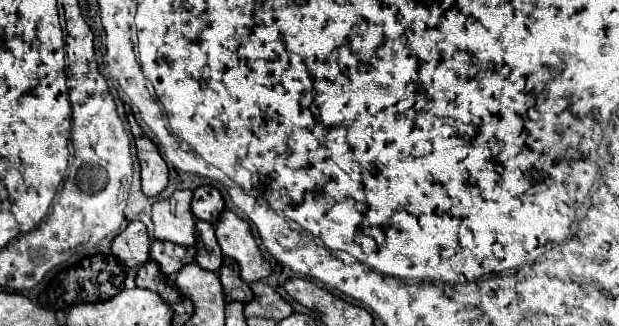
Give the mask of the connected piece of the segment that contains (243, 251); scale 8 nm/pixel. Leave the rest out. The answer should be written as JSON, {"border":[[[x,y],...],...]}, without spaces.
{"border":[[[225,209],[217,221],[217,241],[223,255],[239,263],[241,279],[245,283],[261,281],[271,275],[271,265],[261,255],[261,249],[251,235],[249,223],[229,209]]]}

